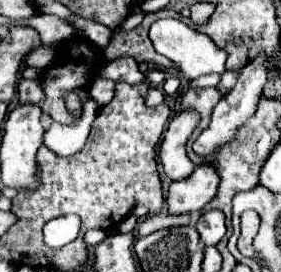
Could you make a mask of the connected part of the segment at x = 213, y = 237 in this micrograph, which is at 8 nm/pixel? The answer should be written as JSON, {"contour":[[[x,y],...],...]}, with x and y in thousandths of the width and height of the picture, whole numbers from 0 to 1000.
{"contour":[[[744,772],[708,801],[694,838],[730,904],[765,904],[801,868],[801,787],[786,772]]]}

